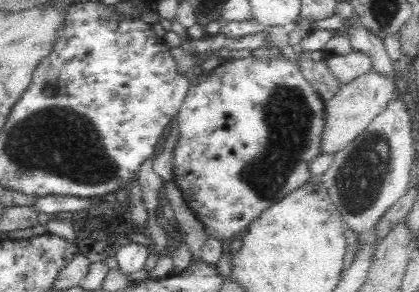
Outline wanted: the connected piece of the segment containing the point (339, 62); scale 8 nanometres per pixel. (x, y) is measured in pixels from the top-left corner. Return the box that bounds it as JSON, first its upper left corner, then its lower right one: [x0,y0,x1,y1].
[327,49,372,84]

